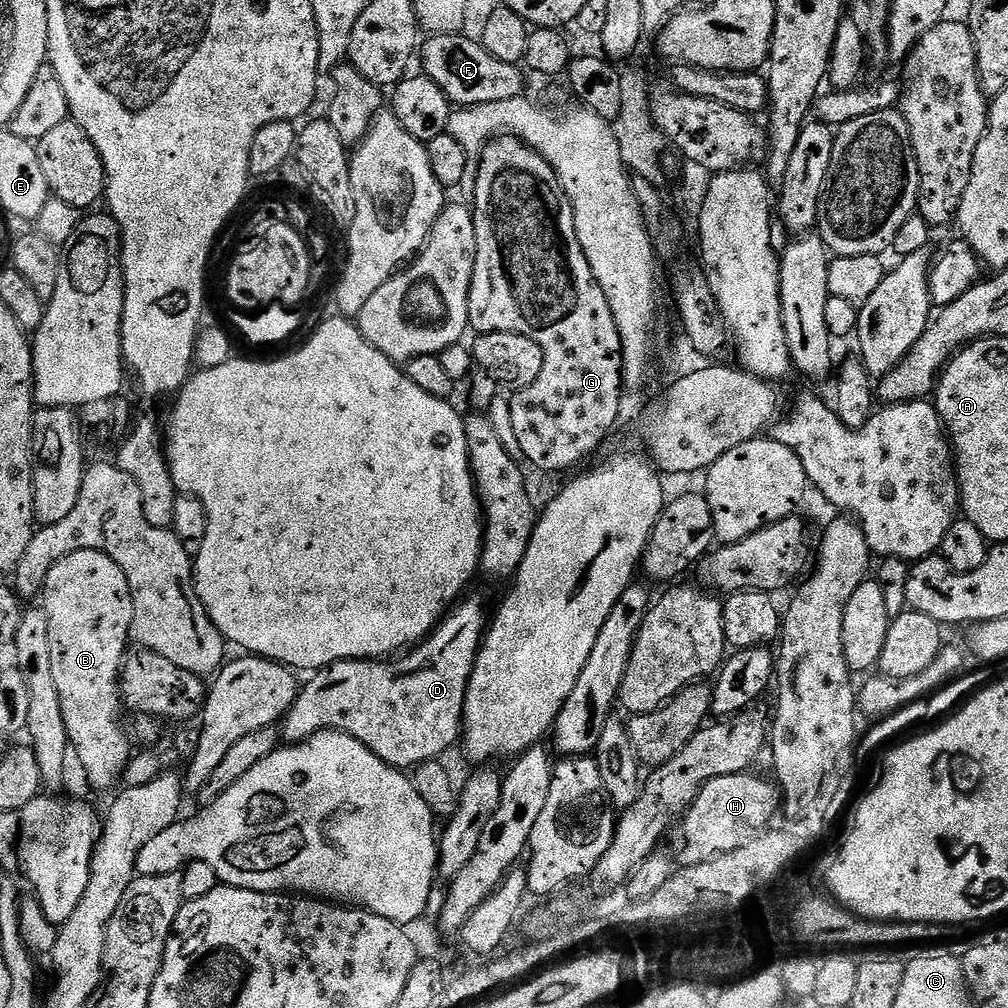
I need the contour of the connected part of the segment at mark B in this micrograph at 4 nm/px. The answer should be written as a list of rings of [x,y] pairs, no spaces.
[[[89,548],[71,552],[46,574],[42,607],[50,622],[50,671],[54,687],[58,689],[58,702],[62,706],[62,722],[66,724],[69,745],[74,749],[75,759],[76,756],[80,759],[80,768],[90,787],[100,792],[107,788],[115,789],[115,784],[122,780],[130,763],[128,736],[120,725],[120,669],[124,667],[124,643],[129,643],[134,618],[128,573],[105,552]]]

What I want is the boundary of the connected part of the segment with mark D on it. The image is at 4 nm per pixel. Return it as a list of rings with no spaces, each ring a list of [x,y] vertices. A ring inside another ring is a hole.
[[[464,600],[451,605],[440,623],[420,641],[395,658],[382,660],[339,660],[319,669],[308,685],[296,693],[296,701],[290,706],[282,721],[285,741],[301,744],[315,732],[345,732],[366,746],[382,762],[391,768],[415,770],[420,764],[440,760],[447,748],[457,747],[462,736],[464,699],[476,655],[482,647],[486,629],[490,624],[487,612],[476,600]]]

